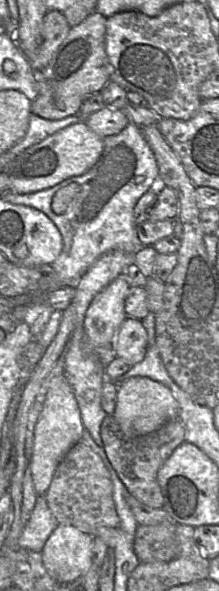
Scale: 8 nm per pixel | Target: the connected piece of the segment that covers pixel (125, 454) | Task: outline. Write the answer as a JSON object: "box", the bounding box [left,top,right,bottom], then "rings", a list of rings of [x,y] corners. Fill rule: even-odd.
{"box":[100,415,185,509],"rings":[[[107,415],[101,424],[100,434],[106,456],[128,492],[141,503],[154,509],[161,509],[164,497],[157,481],[157,473],[173,451],[185,441],[182,422],[174,419],[154,432],[128,438],[113,415]]]}

